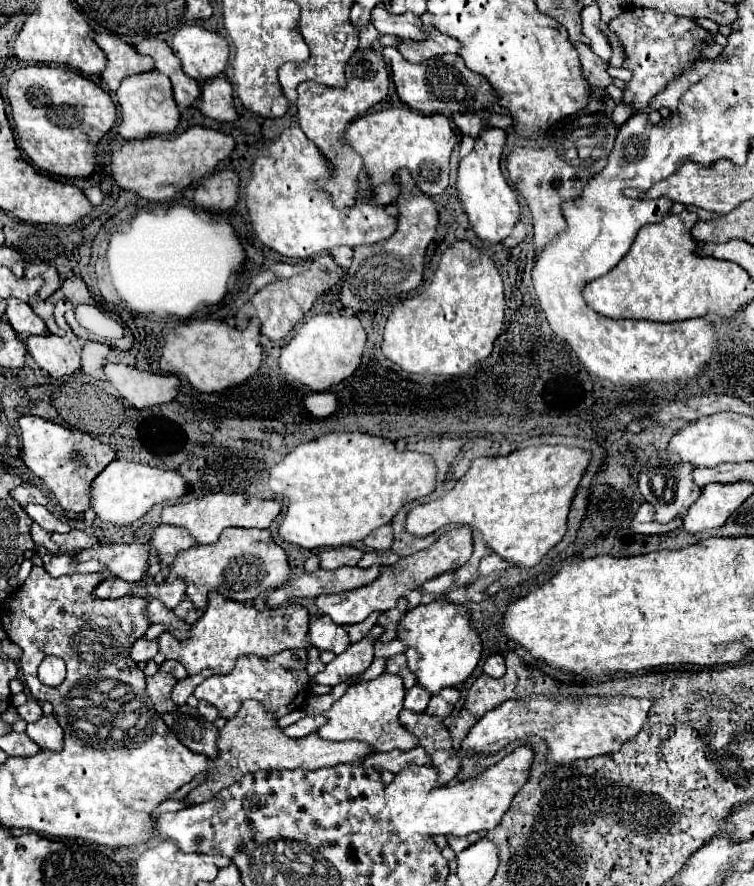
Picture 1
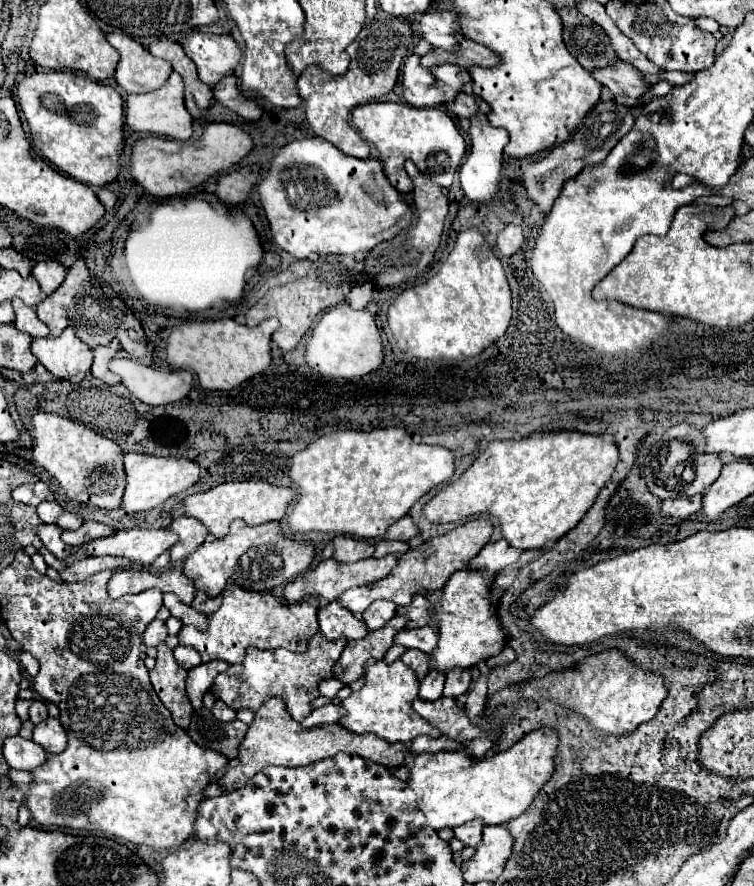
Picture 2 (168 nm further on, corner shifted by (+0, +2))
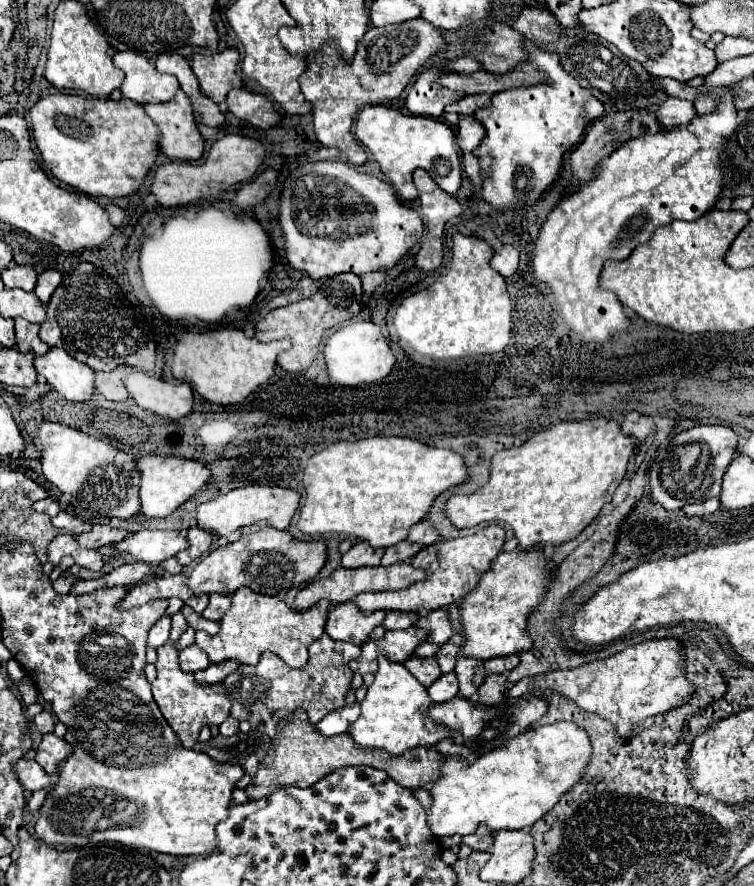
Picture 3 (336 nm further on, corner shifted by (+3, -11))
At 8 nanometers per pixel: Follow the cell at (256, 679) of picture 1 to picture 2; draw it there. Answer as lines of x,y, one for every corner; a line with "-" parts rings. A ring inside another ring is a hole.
316,633
310,639
308,651
304,651
304,653
294,653
288,649
260,651
260,649
250,647
246,651
244,663
230,665
228,671
216,675
212,693
220,701
224,701
228,707
232,707
234,711
240,711
240,709
254,711
268,697
280,697
286,701
288,713
296,721
302,721
312,711
310,703
318,697
318,683
322,679
332,677
332,667
336,665
340,653
344,651
344,645
346,645
346,641
342,641
342,639
338,639
336,643
334,641
330,643
320,633

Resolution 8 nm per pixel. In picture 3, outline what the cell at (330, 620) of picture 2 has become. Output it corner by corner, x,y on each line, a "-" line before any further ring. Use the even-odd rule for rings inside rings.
341,602
329,610
329,620
325,632
333,640
345,642
365,642
369,632
379,626
385,618
385,610
375,610
365,614
355,602

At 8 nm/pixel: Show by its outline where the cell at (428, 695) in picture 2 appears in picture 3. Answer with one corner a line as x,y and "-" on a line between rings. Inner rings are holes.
449,672
449,674
443,674
437,682
433,682
427,690
429,690
429,696
433,702
437,702
437,704
449,702
459,692
459,680
457,680
455,672

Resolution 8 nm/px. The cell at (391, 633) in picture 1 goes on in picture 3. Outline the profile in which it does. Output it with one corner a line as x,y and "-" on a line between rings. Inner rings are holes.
443,608
429,612
423,618
423,626
429,630
429,638
427,640
429,642
435,642
435,644
445,644
455,634
453,624
449,620
449,614

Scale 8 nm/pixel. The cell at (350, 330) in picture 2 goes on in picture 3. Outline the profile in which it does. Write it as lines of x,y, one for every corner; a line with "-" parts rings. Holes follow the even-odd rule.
367,320
349,322
349,324
343,324
341,328
337,328
333,332
333,336
327,338
323,354
325,354
327,368
329,368
329,376
337,384
343,384
343,386
359,386
363,382
383,380
397,362
381,328

